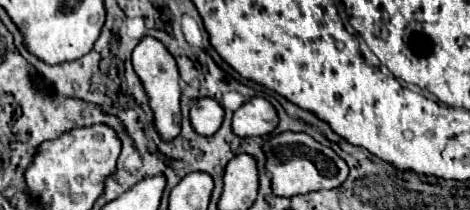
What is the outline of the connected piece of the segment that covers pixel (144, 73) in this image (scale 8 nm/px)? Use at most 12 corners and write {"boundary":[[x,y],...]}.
{"boundary":[[144,37],[132,67],[160,139],[180,133],[180,77],[158,39]]}

